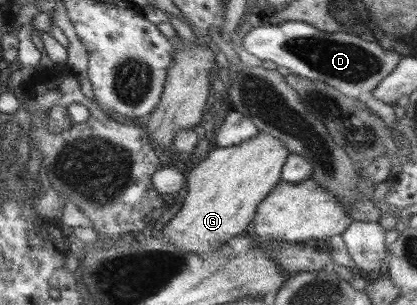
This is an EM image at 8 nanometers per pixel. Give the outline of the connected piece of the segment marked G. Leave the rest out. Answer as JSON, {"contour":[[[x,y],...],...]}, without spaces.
{"contour":[[[259,132],[240,145],[214,147],[186,175],[186,195],[181,208],[162,227],[164,238],[188,253],[207,254],[220,243],[242,234],[252,221],[256,206],[281,179],[281,165],[288,155],[274,137]]]}

